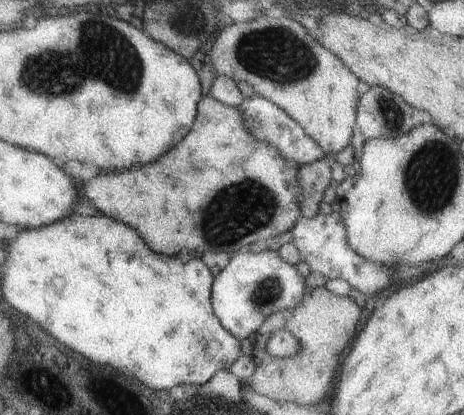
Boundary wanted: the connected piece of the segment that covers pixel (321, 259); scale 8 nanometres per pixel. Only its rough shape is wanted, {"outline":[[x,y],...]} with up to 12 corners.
{"outline":[[339,213],[299,216],[300,260],[366,297],[395,282],[395,266],[349,248]]}

